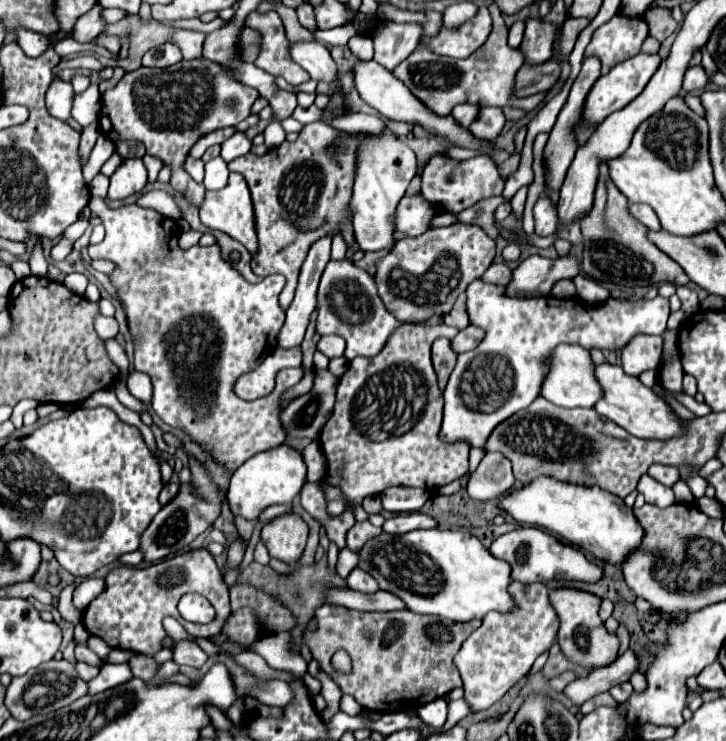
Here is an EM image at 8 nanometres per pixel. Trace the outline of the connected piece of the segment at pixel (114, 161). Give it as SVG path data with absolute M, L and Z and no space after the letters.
M114 153L114 155L112 155L112 157L102 165L102 169L100 169L100 171L102 171L104 175L108 175L108 177L110 177L110 175L112 175L120 165L122 165L122 161L124 161L124 157L122 157L120 153Z

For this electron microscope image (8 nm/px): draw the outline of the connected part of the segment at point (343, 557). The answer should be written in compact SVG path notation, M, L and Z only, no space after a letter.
M342 549L338 553L338 563L336 563L336 571L338 575L344 579L354 567L358 565L358 555L354 555L350 549Z

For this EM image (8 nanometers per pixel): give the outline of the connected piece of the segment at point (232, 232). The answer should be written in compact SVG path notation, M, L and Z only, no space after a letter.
M230 173L228 187L224 187L220 191L208 191L206 193L206 199L200 207L200 221L208 229L218 229L218 231L234 237L248 251L252 251L252 253L258 251L258 235L254 231L254 207L250 203L250 189L246 187L246 181L242 175Z

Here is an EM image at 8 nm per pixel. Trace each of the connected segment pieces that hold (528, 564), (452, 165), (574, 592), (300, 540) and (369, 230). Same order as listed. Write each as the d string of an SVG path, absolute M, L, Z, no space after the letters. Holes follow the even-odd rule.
M518 527L510 533L500 535L490 545L490 553L498 559L508 561L512 565L512 579L522 581L522 583L534 583L534 581L548 583L550 579L576 579L576 581L594 583L602 577L602 569L590 563L580 549L574 549L572 545L558 541L554 535L538 527Z
M436 153L422 171L422 197L434 203L442 203L442 207L452 213L460 213L478 203L480 199L500 195L502 191L504 191L504 179L500 177L496 163L482 155L466 161L454 161L450 157Z
M552 589L550 591L550 601L560 617L560 631L558 631L558 643L564 651L566 657L570 657L572 661L580 663L584 669L590 667L602 667L608 665L616 659L616 651L618 651L618 637L610 635L598 615L600 611L600 603L602 599L596 597L594 593L582 591L582 589ZM584 637L586 645L580 647L578 639Z
M296 513L276 517L262 527L262 541L270 555L284 563L296 563L300 559L306 547L306 537L308 525Z
M384 131L378 139L370 139L358 145L358 169L354 179L354 193L350 199L350 215L354 225L354 235L362 251L380 251L394 243L394 223L392 213L398 201L404 197L404 191L410 179L416 175L416 155L414 151L400 143L392 131Z

